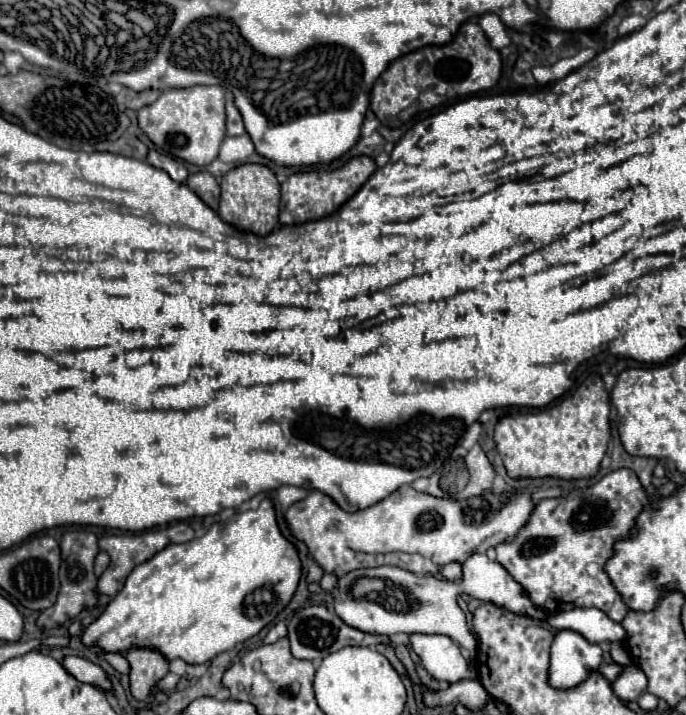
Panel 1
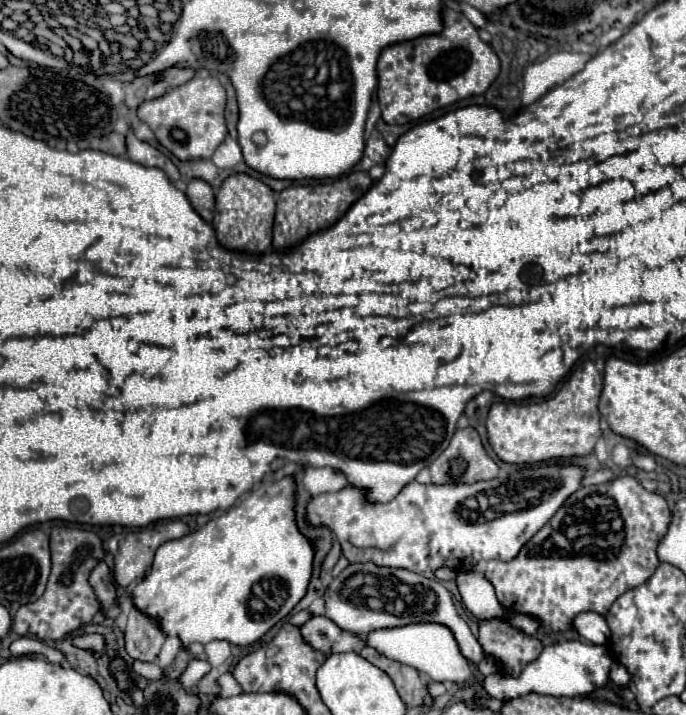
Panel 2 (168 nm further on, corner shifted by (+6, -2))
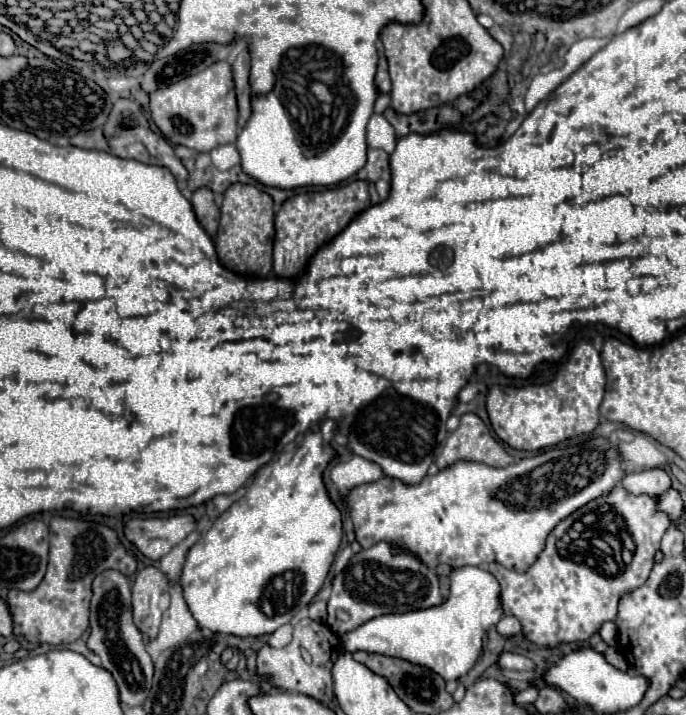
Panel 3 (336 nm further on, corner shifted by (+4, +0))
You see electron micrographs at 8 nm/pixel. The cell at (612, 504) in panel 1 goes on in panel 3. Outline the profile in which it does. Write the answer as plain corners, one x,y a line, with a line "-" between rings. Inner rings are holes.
621,485
615,487
609,495
587,503
563,519
551,531
545,551
527,573
515,573
499,563
487,567
501,585
503,613
517,617
523,627
523,637
541,647
587,641
605,621
615,619
619,599
647,581
655,563
655,553
659,551
659,541
667,527
669,519
655,509
655,499
647,495
631,495

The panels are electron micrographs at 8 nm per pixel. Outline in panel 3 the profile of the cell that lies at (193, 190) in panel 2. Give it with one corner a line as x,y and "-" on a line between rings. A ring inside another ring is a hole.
197,189
193,193
193,199
191,199
191,205
193,205
193,211
201,223
201,227
209,233
211,239
215,239
217,235
217,227
219,227
219,209
213,201
213,191
211,189

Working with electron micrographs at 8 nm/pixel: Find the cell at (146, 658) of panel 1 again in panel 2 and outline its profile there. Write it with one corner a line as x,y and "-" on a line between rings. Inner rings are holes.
133,609
127,621
127,629
125,629
127,655
137,661
151,663
157,659
163,647
163,641
165,641
165,635
157,627
157,623
149,619
147,615
139,613
137,609

